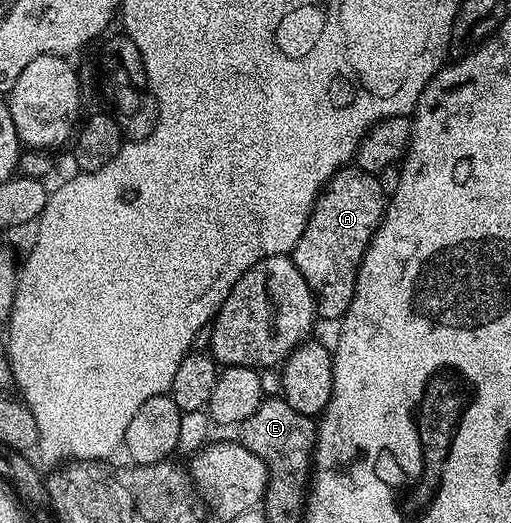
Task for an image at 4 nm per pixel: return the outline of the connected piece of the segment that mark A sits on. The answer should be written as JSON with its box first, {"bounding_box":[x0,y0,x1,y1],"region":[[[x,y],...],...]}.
{"bounding_box":[291,166,386,322],"region":[[[359,166],[337,168],[316,198],[306,230],[291,250],[292,261],[316,297],[318,312],[333,322],[346,314],[354,298],[354,286],[368,243],[384,216],[386,197],[379,175],[363,172]]]}

